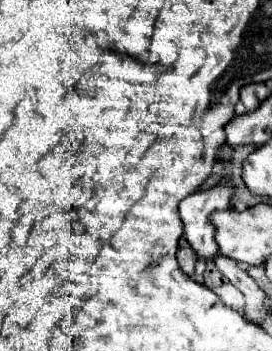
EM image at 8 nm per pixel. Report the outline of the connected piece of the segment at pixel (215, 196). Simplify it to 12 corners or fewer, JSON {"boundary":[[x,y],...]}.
{"boundary":[[223,179],[181,201],[185,239],[209,261],[219,255],[209,215],[229,209],[233,187]]}

